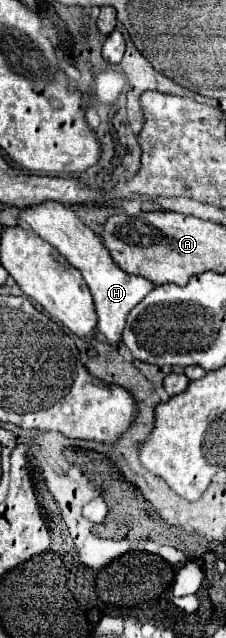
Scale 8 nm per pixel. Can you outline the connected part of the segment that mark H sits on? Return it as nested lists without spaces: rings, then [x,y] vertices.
[[[47,201],[41,205],[33,205],[25,209],[19,217],[21,223],[29,225],[39,237],[43,237],[47,243],[51,243],[75,269],[81,271],[85,283],[91,289],[93,301],[95,301],[95,311],[97,311],[97,331],[107,337],[109,343],[119,343],[121,341],[121,331],[125,327],[125,319],[129,311],[153,291],[155,283],[149,283],[149,279],[141,279],[139,275],[129,275],[109,259],[109,251],[105,251],[105,245],[101,239],[85,227],[73,211],[65,209],[61,203]]]

